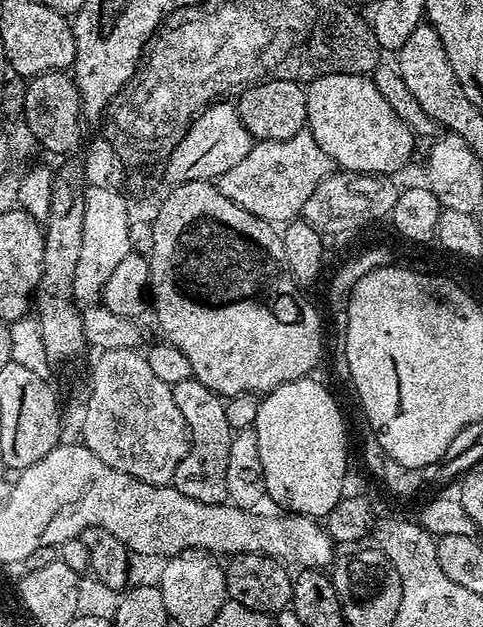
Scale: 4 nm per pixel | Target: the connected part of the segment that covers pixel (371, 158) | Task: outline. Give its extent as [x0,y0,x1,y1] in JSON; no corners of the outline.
[306,73,417,175]

